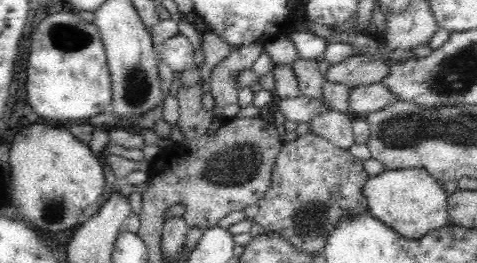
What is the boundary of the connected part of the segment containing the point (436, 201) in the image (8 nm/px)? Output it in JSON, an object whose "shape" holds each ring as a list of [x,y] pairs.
{"shape":[[[421,168],[385,170],[369,179],[362,187],[367,198],[368,213],[386,223],[407,239],[423,237],[431,230],[439,229],[448,221],[448,195],[427,170]]]}

